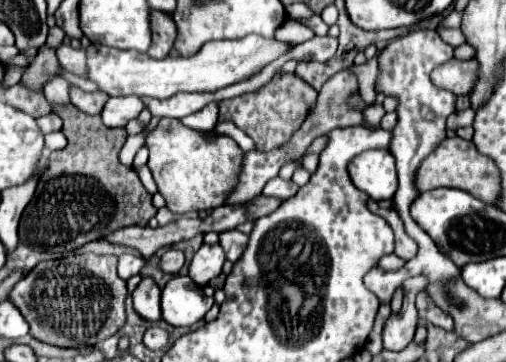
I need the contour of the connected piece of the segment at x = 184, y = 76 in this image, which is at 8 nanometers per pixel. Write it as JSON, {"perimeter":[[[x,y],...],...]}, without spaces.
{"perimeter":[[[246,35],[234,41],[212,41],[206,43],[196,55],[168,59],[152,59],[146,53],[138,51],[120,51],[106,45],[92,45],[86,49],[88,55],[88,73],[90,79],[110,97],[118,95],[138,95],[168,99],[180,91],[218,91],[222,87],[246,81],[260,73],[268,63],[276,61],[292,49],[292,43],[278,39],[264,39],[262,35]]]}

